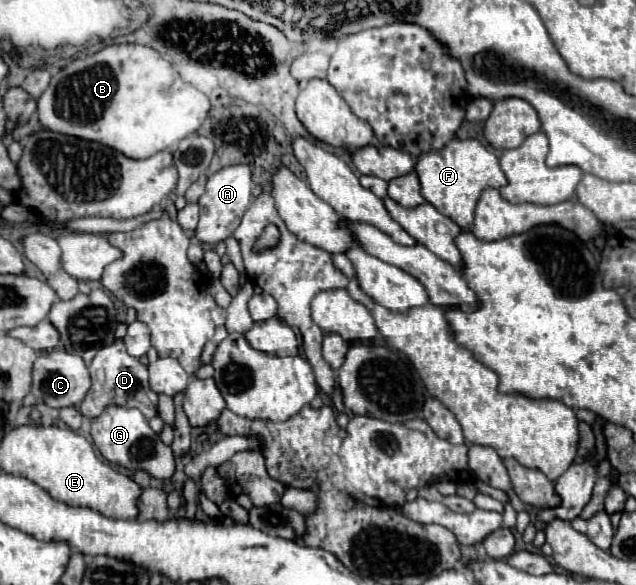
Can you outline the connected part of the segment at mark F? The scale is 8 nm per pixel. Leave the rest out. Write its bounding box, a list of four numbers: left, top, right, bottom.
[415,139,507,229]

